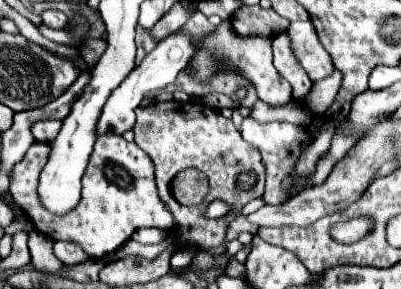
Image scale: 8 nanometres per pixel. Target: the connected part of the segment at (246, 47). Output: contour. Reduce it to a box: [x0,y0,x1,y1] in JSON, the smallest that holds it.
[190,21,292,105]

